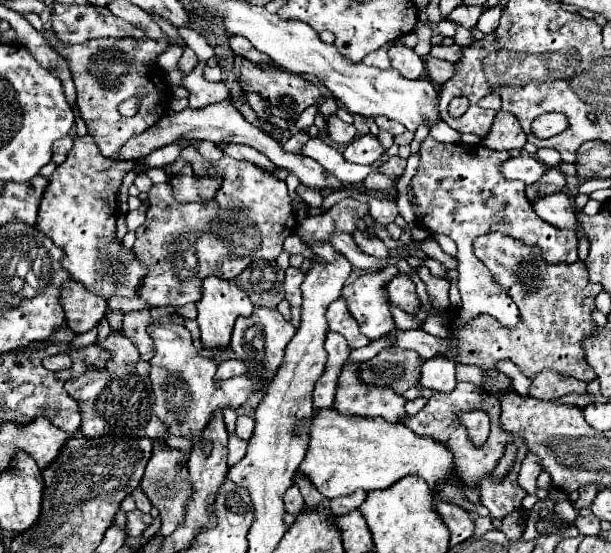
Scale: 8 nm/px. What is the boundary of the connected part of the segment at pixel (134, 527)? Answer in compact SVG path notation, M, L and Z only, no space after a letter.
M138 509L130 511L126 517L128 517L128 523L126 523L126 527L128 527L128 535L132 535L132 537L140 537L142 531L152 523L152 517L140 513Z

